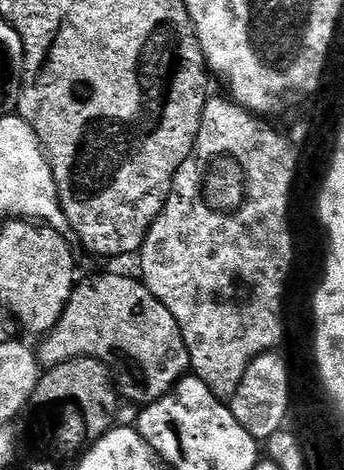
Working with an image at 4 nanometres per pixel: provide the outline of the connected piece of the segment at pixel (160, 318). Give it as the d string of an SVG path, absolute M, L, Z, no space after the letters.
M99 272L78 281L71 291L69 302L58 322L42 337L37 347L37 359L44 369L61 362L88 356L106 364L113 373L113 384L118 395L127 400L136 400L139 406L152 404L167 395L184 376L188 375L191 359L185 346L185 338L179 329L177 318L165 310L163 303L155 297L142 279L122 276L119 272Z

